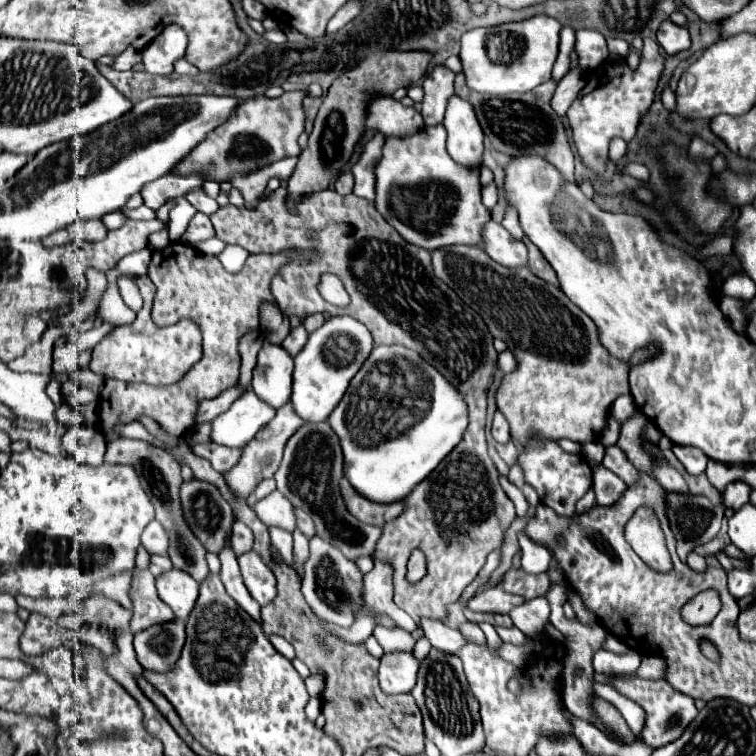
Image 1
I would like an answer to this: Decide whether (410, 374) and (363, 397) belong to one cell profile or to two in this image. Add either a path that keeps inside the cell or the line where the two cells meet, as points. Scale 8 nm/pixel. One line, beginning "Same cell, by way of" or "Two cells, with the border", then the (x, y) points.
Same cell, by way of (408, 394)

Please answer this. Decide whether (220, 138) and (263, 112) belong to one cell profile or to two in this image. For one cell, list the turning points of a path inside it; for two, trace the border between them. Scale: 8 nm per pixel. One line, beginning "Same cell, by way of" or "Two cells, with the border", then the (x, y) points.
Same cell, by way of (261, 116)

